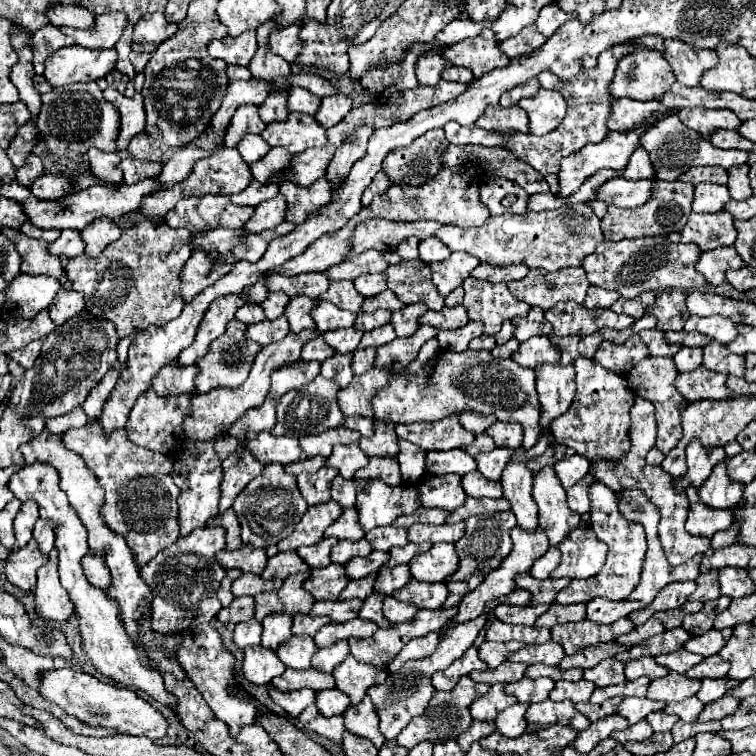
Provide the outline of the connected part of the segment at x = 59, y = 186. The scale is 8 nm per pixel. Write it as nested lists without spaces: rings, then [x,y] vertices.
[[[46,173],[46,175],[38,177],[38,179],[32,183],[30,191],[32,191],[36,197],[38,197],[38,193],[46,193],[46,195],[44,195],[46,199],[62,199],[62,197],[66,195],[66,191],[68,191],[68,183],[70,183],[68,177]]]

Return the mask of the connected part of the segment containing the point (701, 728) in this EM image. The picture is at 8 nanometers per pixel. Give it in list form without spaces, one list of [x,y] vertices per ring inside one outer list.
[[[678,721],[672,727],[672,737],[674,737],[674,743],[680,743],[680,741],[696,737],[698,733],[704,733],[704,731],[720,731],[720,721],[716,721],[716,723],[700,723],[700,721],[682,723],[682,721]]]

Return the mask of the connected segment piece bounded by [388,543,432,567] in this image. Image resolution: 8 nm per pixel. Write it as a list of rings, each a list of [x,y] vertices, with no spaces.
[[[408,543],[404,547],[392,547],[388,553],[390,553],[390,561],[388,561],[388,567],[396,567],[396,565],[404,565],[404,563],[410,563],[412,557],[428,551],[432,547],[432,543],[424,543],[424,545],[416,545],[416,543]]]

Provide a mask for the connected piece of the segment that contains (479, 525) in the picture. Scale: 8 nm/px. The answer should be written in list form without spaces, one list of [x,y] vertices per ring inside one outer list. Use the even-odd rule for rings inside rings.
[[[500,511],[500,513],[492,513],[492,515],[476,515],[476,517],[468,517],[464,523],[466,523],[466,535],[454,543],[456,553],[460,553],[458,571],[454,575],[450,575],[446,581],[450,581],[450,579],[466,581],[478,573],[486,575],[488,571],[500,567],[500,563],[504,561],[504,555],[508,555],[508,551],[512,551],[510,529],[516,527],[516,517],[512,515],[512,511]]]

